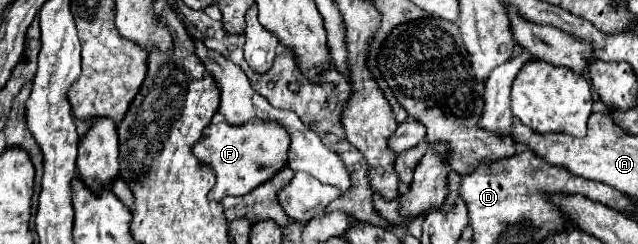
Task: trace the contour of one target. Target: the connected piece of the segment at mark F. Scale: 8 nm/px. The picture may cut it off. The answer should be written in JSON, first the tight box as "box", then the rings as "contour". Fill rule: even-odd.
{"box":[193,118,289,202],"contour":[[[255,118],[255,122],[245,122],[239,126],[231,126],[229,122],[207,126],[193,152],[215,170],[217,182],[209,192],[209,198],[221,202],[225,196],[243,196],[255,186],[267,182],[267,178],[273,178],[287,164],[289,142],[287,130],[273,120],[259,122],[259,118]]]}

